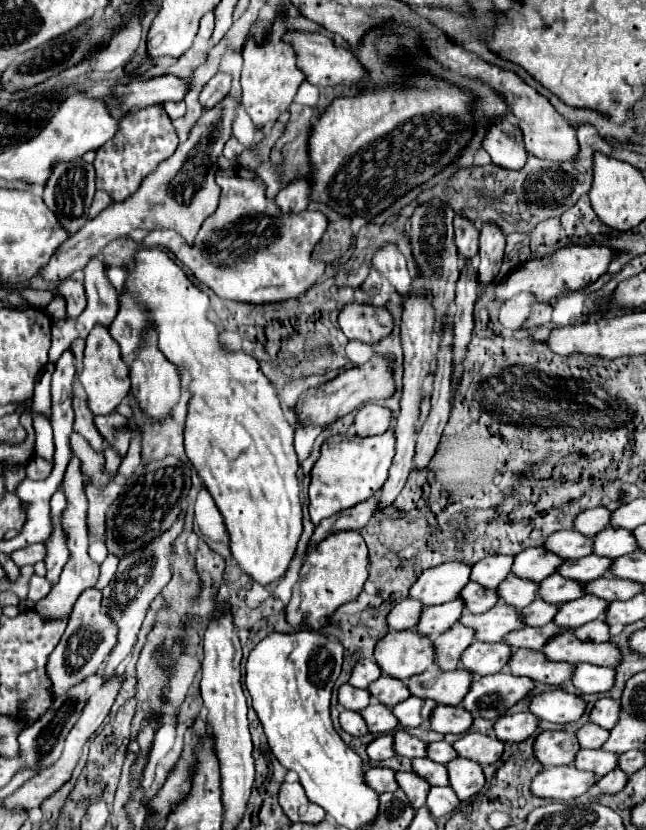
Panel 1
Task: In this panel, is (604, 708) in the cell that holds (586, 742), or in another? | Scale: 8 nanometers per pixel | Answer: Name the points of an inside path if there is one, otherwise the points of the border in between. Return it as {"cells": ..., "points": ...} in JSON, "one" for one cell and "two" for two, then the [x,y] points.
{"cells":"two","points":[[591,722],[600,725],[601,727],[603,727],[603,729],[607,729],[607,731],[610,732]]}

